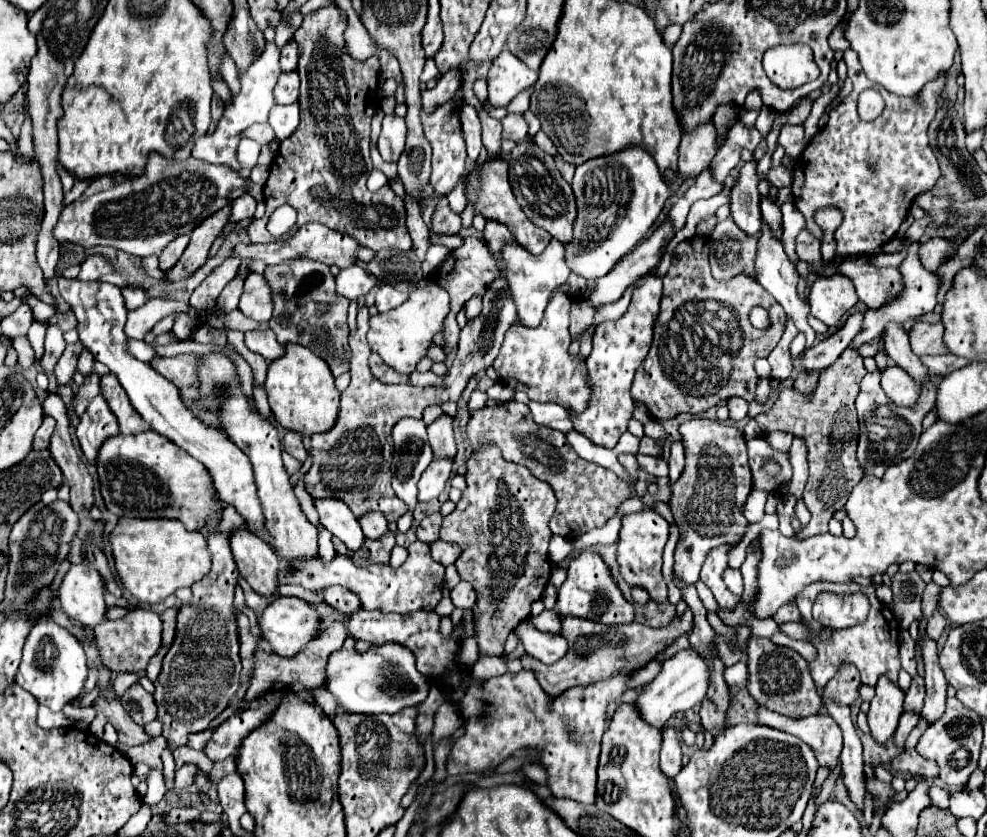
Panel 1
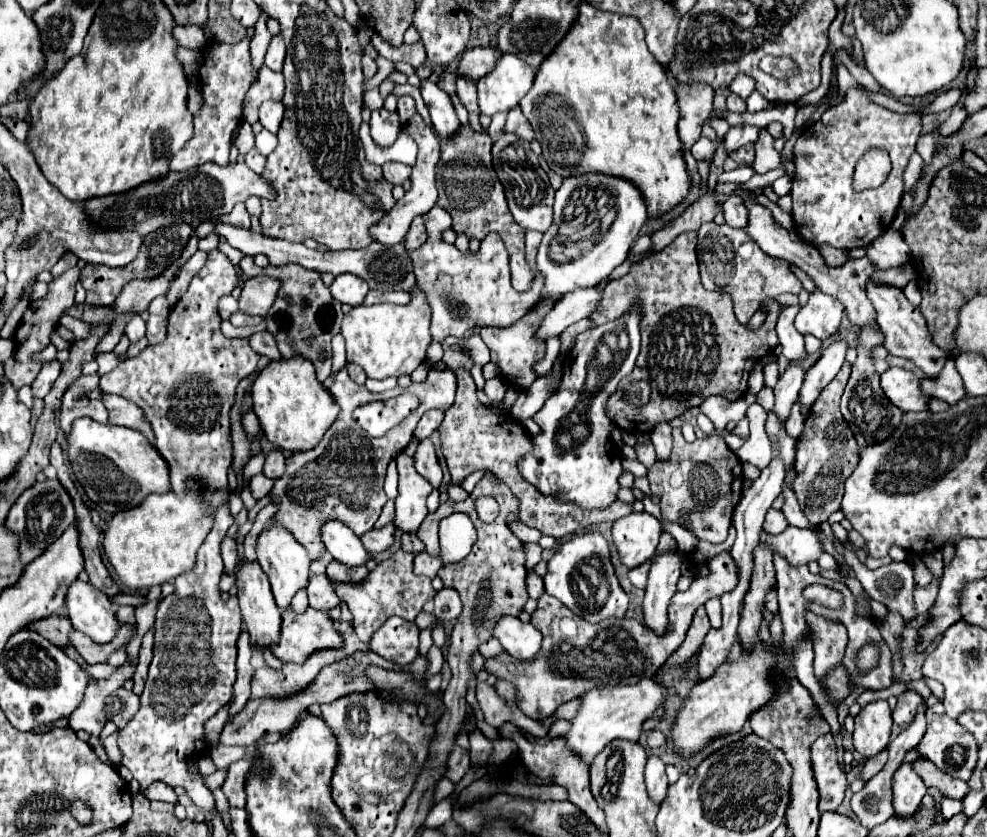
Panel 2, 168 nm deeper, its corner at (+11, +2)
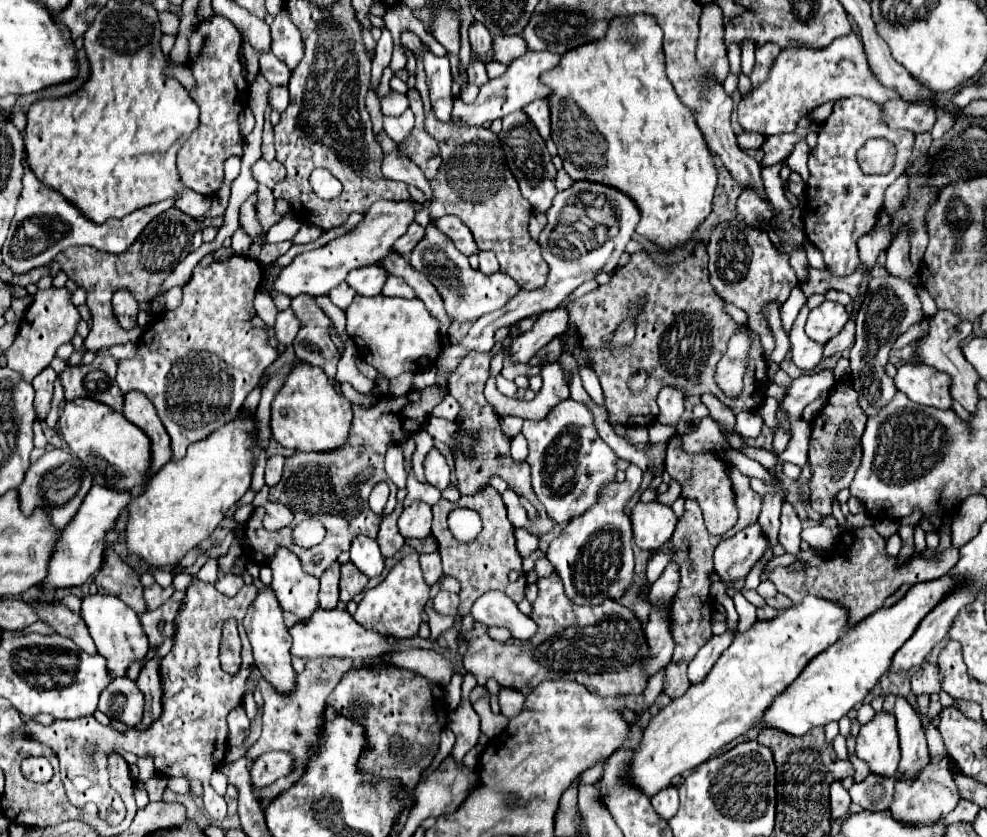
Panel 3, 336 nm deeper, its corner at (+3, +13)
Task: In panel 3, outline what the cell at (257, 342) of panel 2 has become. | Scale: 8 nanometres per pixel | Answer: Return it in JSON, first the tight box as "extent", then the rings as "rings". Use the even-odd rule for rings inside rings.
{"extent":[274,308,300,346],"rings":[[[288,308],[288,310],[284,310],[284,312],[278,314],[276,324],[274,324],[274,334],[276,334],[276,338],[278,338],[280,344],[290,346],[294,342],[294,336],[296,336],[298,328],[300,328],[300,324],[298,324],[298,320],[294,318],[294,314]]]}

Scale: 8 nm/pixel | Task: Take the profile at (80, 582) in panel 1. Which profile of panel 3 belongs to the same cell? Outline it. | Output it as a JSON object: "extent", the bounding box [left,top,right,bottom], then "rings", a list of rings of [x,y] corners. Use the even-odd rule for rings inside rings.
{"extent":[80,594,148,676],"rings":[[[88,594],[82,598],[80,616],[84,618],[90,636],[98,648],[98,654],[108,658],[108,670],[112,676],[124,676],[134,660],[142,660],[148,652],[148,638],[140,626],[138,614],[130,610],[120,598],[108,594]]]}

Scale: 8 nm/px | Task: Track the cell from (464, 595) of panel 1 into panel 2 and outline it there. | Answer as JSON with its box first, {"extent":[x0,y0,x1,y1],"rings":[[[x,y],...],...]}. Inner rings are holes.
{"extent":[434,589,462,621],"rings":[[[442,589],[434,597],[434,615],[440,621],[454,621],[462,611],[462,601],[454,589]]]}

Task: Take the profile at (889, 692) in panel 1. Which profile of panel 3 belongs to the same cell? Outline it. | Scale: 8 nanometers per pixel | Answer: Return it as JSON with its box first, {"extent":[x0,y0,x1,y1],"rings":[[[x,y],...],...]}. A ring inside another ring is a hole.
{"extent":[856,710,900,776],"rings":[[[880,710],[874,718],[862,724],[856,736],[856,756],[870,764],[872,774],[894,776],[900,760],[898,728],[892,712]]]}

